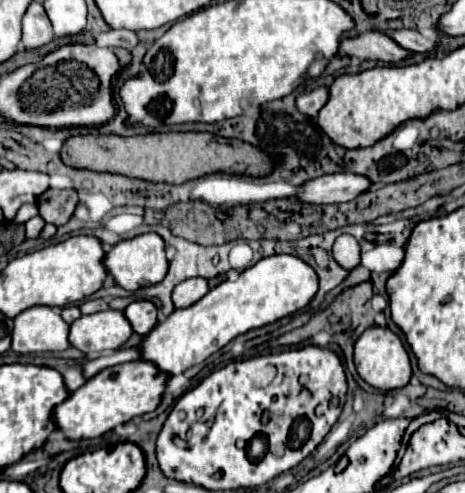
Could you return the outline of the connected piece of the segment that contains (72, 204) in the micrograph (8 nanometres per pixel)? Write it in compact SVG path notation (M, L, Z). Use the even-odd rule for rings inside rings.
M46 190L38 196L40 216L54 226L62 226L72 218L72 212L78 204L76 190Z

